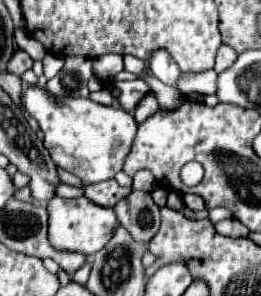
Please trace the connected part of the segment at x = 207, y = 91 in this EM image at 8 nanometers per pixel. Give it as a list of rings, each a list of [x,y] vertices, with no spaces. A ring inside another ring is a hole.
[[[210,69],[208,73],[184,73],[178,81],[178,89],[182,95],[200,93],[200,95],[216,95],[216,71]]]

